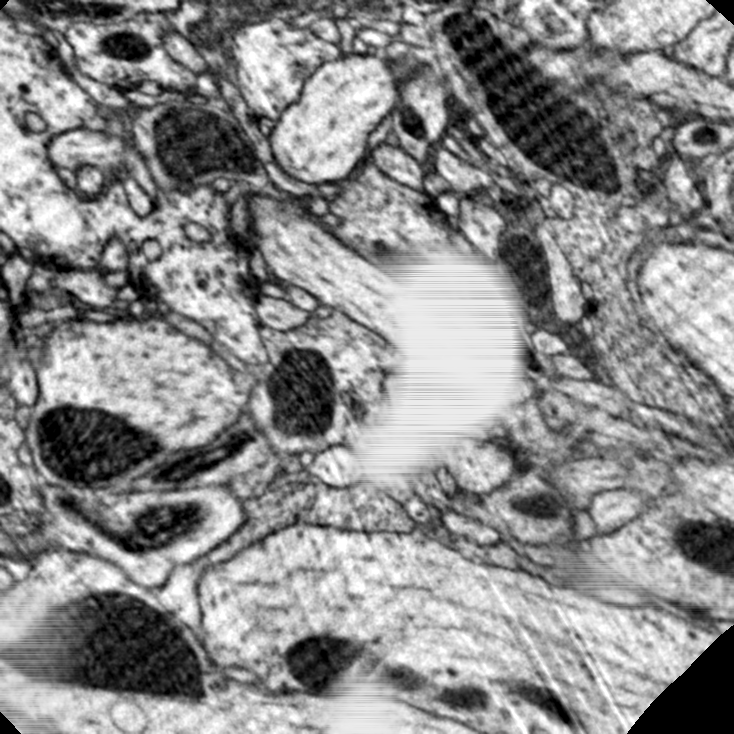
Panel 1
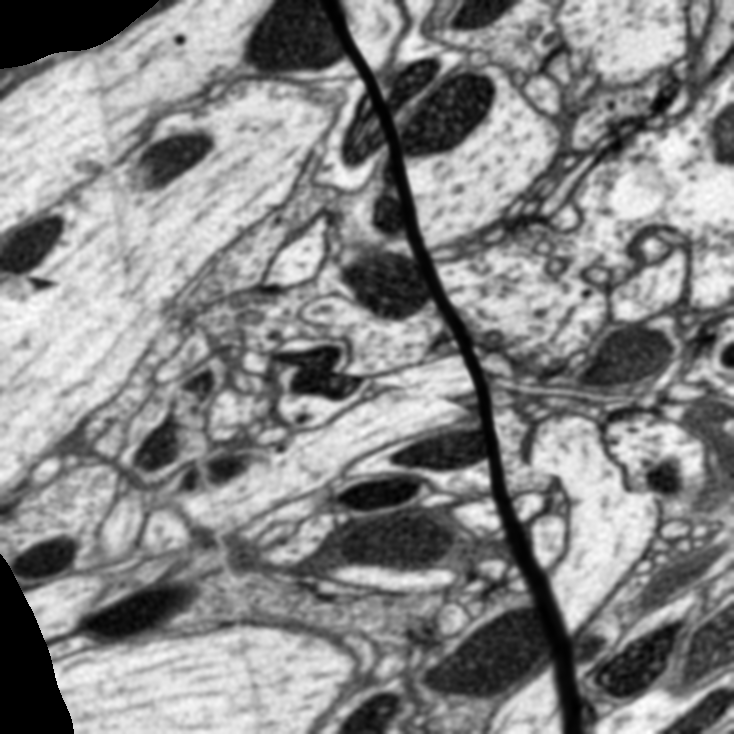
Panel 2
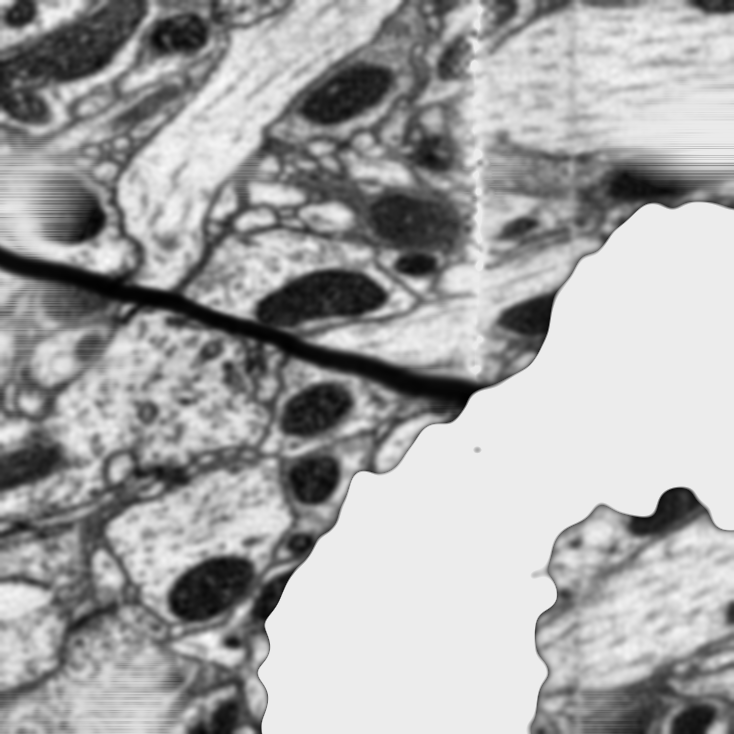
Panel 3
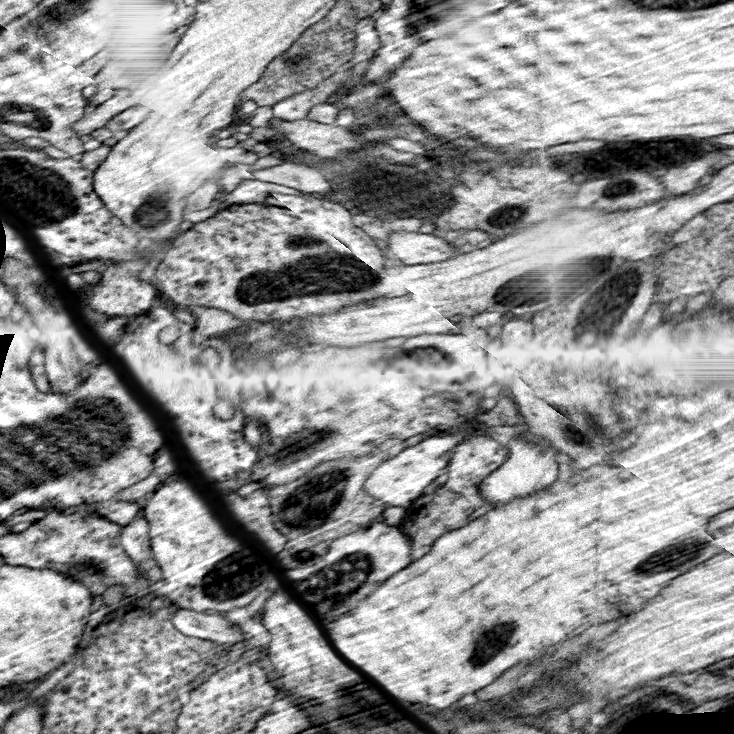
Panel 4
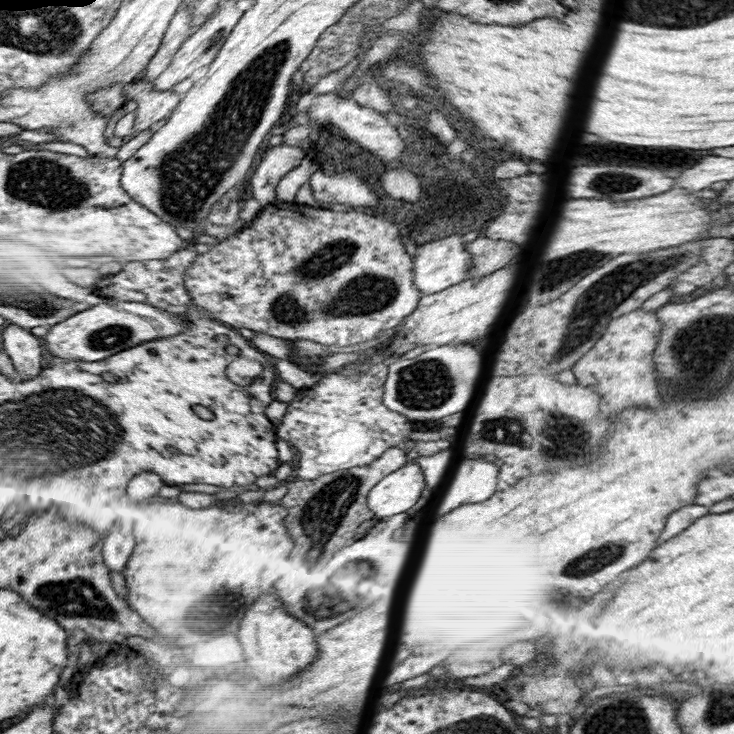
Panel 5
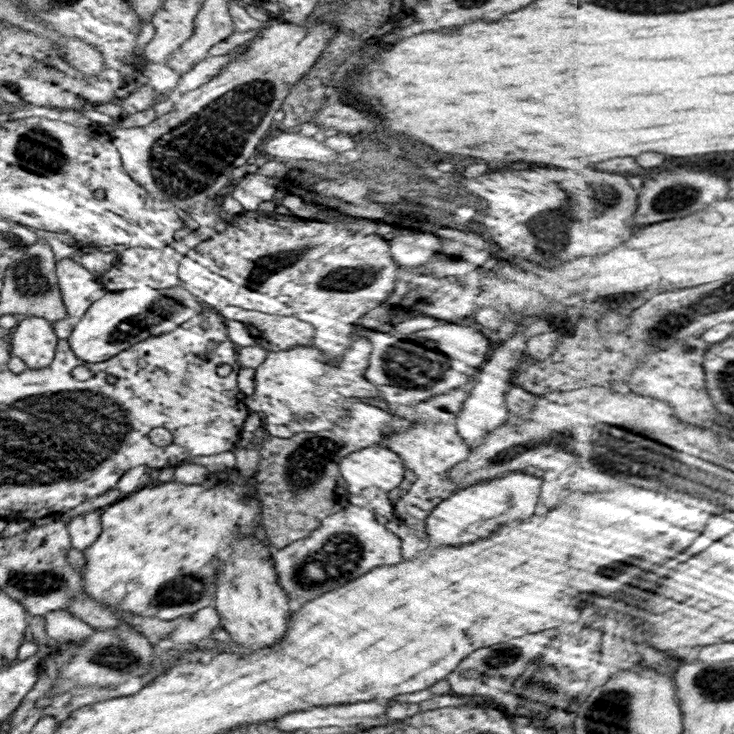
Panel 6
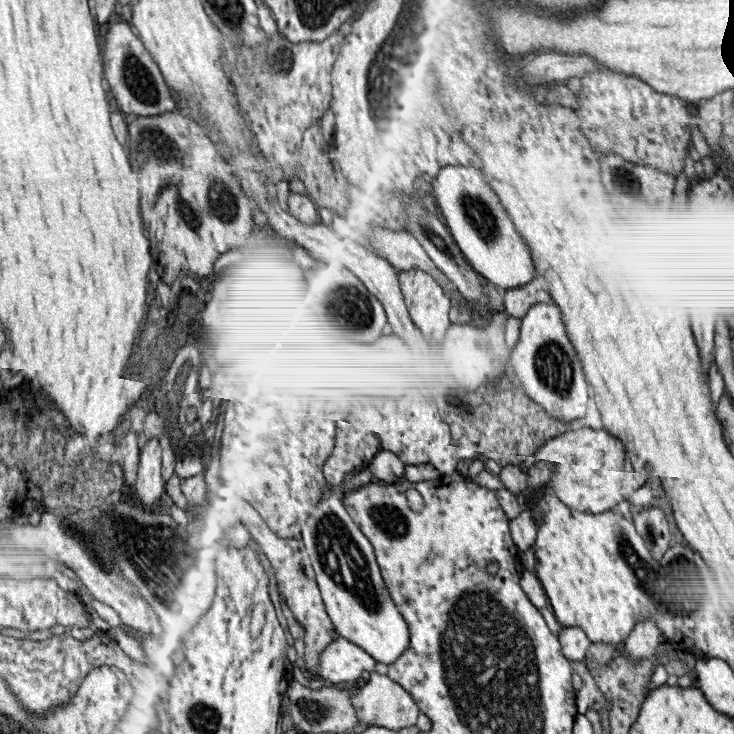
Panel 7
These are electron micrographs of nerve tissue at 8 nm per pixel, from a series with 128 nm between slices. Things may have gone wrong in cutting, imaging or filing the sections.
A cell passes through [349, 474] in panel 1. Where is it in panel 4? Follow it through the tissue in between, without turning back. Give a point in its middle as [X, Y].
[399, 480]

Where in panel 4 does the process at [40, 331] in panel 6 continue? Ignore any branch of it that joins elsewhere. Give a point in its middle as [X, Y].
[62, 372]

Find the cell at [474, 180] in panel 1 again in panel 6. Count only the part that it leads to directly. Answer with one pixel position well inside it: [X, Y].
[251, 190]

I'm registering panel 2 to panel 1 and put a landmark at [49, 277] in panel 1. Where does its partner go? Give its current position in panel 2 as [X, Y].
[601, 149]

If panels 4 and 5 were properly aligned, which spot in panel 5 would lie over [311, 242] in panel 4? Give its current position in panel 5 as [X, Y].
[339, 258]

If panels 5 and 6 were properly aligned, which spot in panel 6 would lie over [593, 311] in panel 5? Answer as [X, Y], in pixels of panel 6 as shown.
[648, 343]

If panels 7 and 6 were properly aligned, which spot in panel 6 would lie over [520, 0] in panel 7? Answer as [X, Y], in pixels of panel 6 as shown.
[685, 578]

